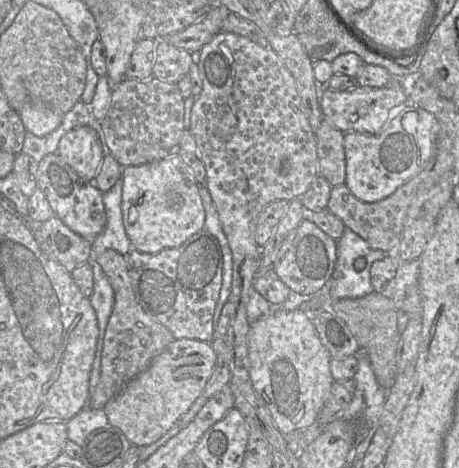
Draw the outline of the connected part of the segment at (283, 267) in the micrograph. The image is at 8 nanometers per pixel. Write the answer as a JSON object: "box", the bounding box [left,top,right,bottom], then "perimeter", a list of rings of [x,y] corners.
{"box":[273,218,337,295],"perimeter":[[[305,218],[283,241],[273,269],[293,292],[312,295],[331,278],[336,259],[337,240],[328,236],[309,218]]]}

